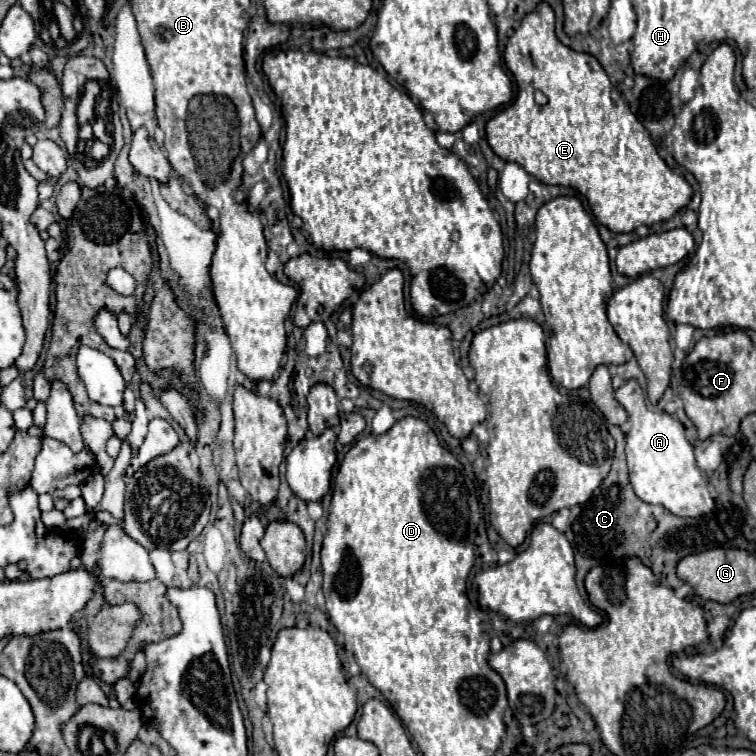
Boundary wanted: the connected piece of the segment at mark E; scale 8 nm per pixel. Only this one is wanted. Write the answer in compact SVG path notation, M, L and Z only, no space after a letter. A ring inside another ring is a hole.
M540 3L522 19L506 45L504 61L516 77L518 95L516 101L486 125L486 139L496 155L504 161L518 163L540 183L574 187L588 199L596 219L616 233L630 233L640 225L666 221L688 205L694 193L692 187L660 159L648 131L630 111L624 97L612 87L598 59L588 53L576 53L558 41L554 33L554 11L548 3ZM536 91L548 97L546 105L535 101Z

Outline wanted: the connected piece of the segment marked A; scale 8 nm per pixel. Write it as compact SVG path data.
M636 379L626 381L616 391L616 401L628 411L630 431L626 435L626 457L630 469L630 483L634 493L650 503L662 505L678 517L702 517L714 509L714 499L710 497L708 483L694 459L694 447L684 435L682 423L662 411L652 411L646 405L646 397L636 383Z

